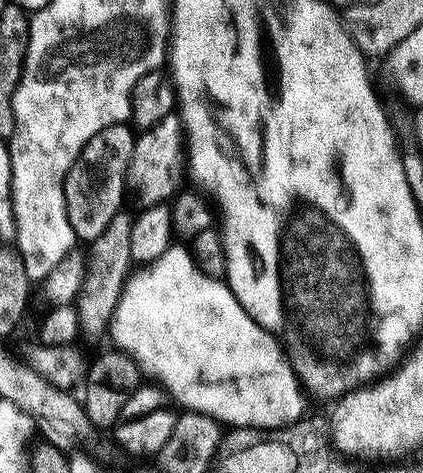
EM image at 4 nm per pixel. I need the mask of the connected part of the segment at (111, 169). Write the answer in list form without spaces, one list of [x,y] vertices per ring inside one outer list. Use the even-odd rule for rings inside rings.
[[[128,123],[112,124],[99,130],[99,134],[83,146],[79,158],[75,158],[71,170],[65,175],[65,209],[78,241],[92,242],[99,238],[111,218],[123,208],[121,199],[129,180],[134,139],[134,129]]]

